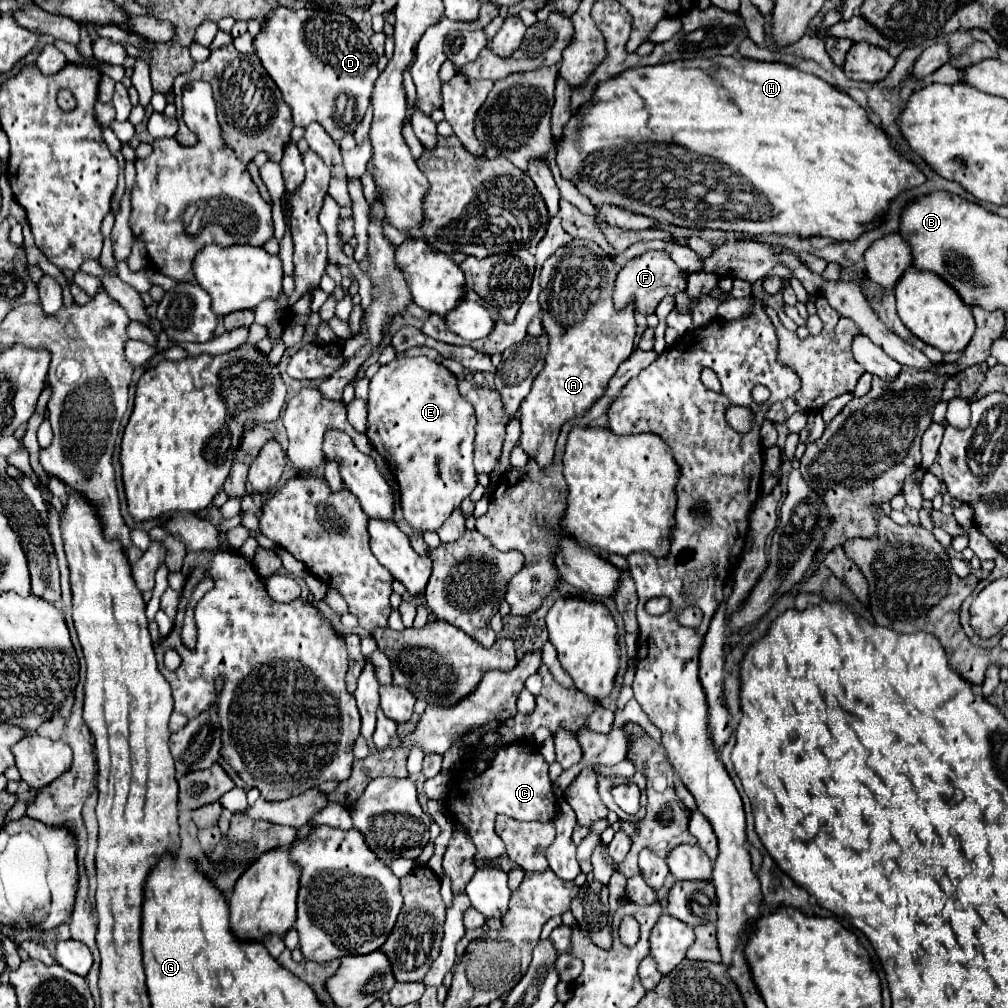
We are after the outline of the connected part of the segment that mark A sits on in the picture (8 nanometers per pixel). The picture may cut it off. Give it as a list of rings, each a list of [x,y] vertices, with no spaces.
[[[592,242],[580,248],[570,244],[562,246],[544,262],[540,274],[540,306],[550,350],[542,372],[536,376],[530,394],[520,406],[520,446],[540,468],[552,464],[556,438],[562,426],[576,416],[584,416],[592,404],[604,396],[610,378],[634,350],[634,308],[628,306],[616,312],[612,304],[614,280],[614,260]]]

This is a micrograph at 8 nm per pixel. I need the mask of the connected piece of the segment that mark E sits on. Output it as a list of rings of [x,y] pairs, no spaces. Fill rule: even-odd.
[[[398,356],[384,364],[370,380],[368,390],[368,430],[372,446],[386,458],[394,478],[400,484],[400,498],[406,522],[422,534],[424,530],[436,532],[444,520],[452,514],[460,502],[472,494],[476,488],[476,472],[472,464],[474,436],[476,436],[476,414],[472,404],[468,404],[458,392],[458,380],[442,364],[420,358]]]

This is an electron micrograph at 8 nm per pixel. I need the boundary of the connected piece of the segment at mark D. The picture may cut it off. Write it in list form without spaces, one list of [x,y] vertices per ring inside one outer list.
[[[278,6],[266,14],[262,30],[254,36],[254,52],[270,78],[280,88],[284,102],[292,108],[294,126],[306,128],[310,122],[318,122],[336,142],[340,142],[346,132],[352,132],[352,126],[346,126],[336,116],[336,100],[340,100],[340,96],[348,96],[348,100],[370,100],[374,82],[380,74],[376,68],[378,56],[376,52],[372,52],[368,36],[352,20],[348,20],[348,16],[336,12],[290,10]]]

